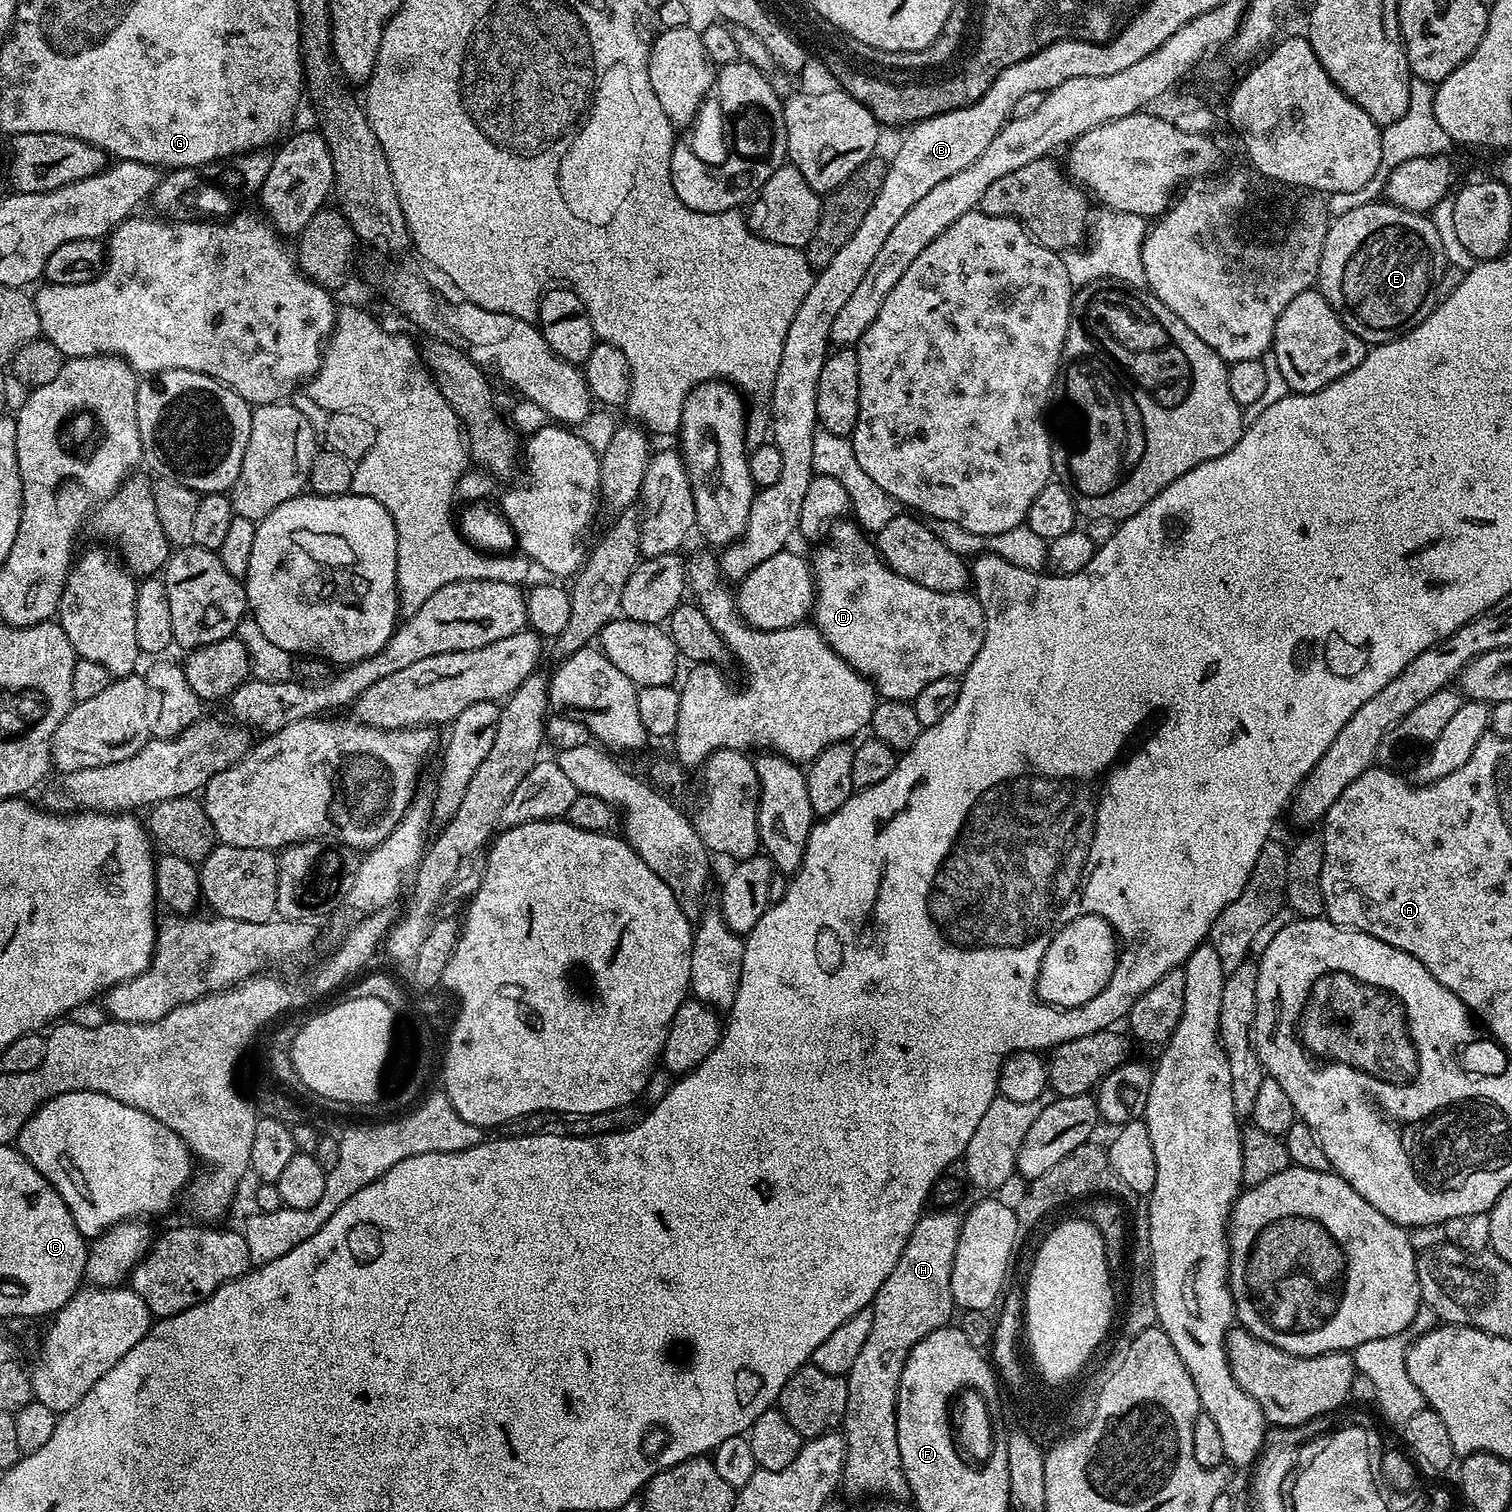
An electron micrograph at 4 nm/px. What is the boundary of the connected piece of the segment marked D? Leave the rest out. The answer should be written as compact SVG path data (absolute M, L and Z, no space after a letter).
M836 522L831 525L830 535L823 541L824 548L817 550L810 556L810 563L814 569L814 579L816 581L816 601L812 603L811 623L820 632L826 643L832 647L837 654L856 672L862 673L872 682L872 687L885 700L902 700L911 702L918 694L922 694L925 686L930 686L930 682L938 682L938 678L947 676L963 677L964 672L974 662L978 650L982 650L984 641L984 611L975 595L963 592L939 592L938 590L926 590L926 586L918 586L918 582L910 582L902 574L890 570L890 566L885 562L880 553L876 551L876 545L855 523Z

